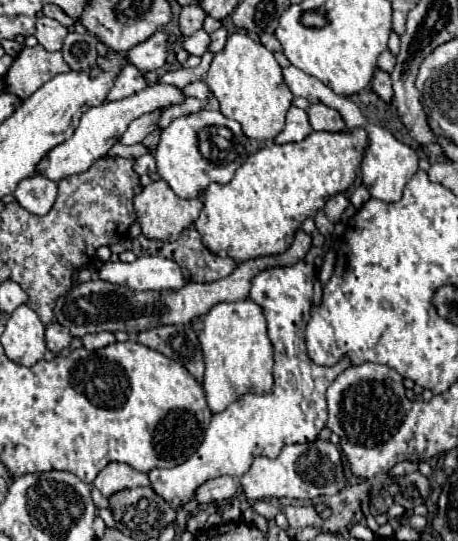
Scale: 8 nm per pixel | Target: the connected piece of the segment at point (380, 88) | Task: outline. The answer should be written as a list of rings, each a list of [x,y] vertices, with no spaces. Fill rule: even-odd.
[[[378,70],[378,72],[374,74],[374,80],[372,80],[372,90],[374,90],[384,102],[390,102],[390,100],[392,100],[392,82],[390,82],[390,74]]]

